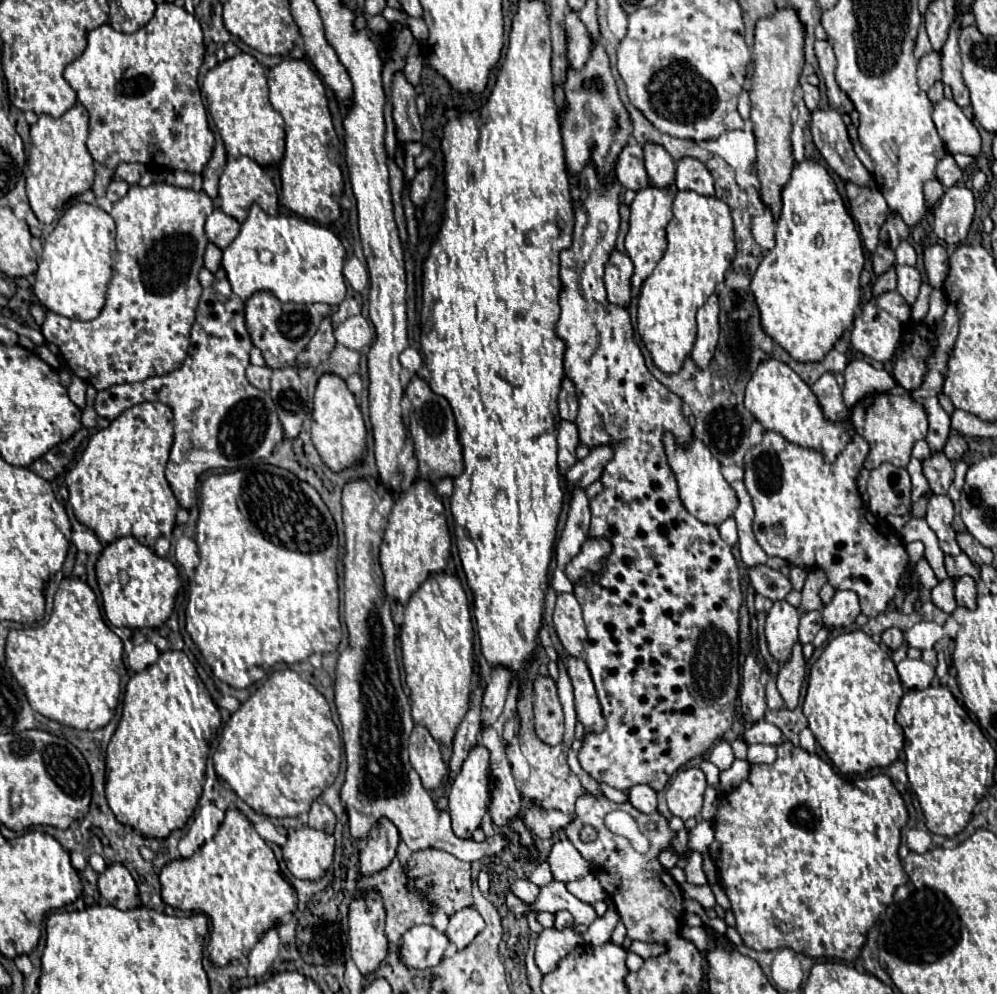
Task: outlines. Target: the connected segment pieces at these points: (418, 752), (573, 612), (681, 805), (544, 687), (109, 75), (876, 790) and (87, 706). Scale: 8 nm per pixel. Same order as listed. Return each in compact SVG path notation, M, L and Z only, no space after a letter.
M421 724L413 728L413 734L409 738L409 758L427 790L435 790L443 782L447 766L443 762L441 748L433 740L429 730Z
M557 594L557 604L553 612L555 632L565 652L577 658L583 658L583 642L587 638L581 606L573 594Z
M689 768L689 770L677 772L671 778L671 784L667 788L669 812L673 816L679 816L681 820L695 818L701 812L705 788L707 788L705 774L699 768Z
M537 676L533 680L533 690L535 690L533 700L535 732L545 744L557 746L563 742L563 710L557 698L555 682L551 676Z
M169 2L159 4L155 16L133 34L117 32L109 24L91 30L85 52L67 64L63 76L89 112L87 148L93 160L107 168L117 168L121 162L141 162L157 172L185 170L191 174L201 174L215 142L197 86L197 72L203 64L203 54L205 46L199 20L185 8Z
M785 742L777 748L777 760L773 764L753 764L749 778L743 780L733 792L721 798L717 816L713 818L715 840L709 846L709 856L719 870L721 888L725 890L731 902L731 910L735 914L735 930L739 932L743 944L753 950L791 948L797 954L805 954L809 958L833 958L833 960L853 962L859 956L867 940L867 932L875 924L875 918L891 904L897 886L909 882L909 876L905 874L901 858L897 854L901 842L901 828L907 824L907 818L909 816L905 802L885 774L873 778L855 778L855 780L843 778L817 754L809 754L803 748L793 746L791 742Z
M63 578L55 594L49 622L23 630L11 630L7 636L5 656L7 666L23 688L31 708L41 716L77 730L99 730L113 718L121 694L119 668L123 664L123 642L103 622L97 598L85 582L77 578Z

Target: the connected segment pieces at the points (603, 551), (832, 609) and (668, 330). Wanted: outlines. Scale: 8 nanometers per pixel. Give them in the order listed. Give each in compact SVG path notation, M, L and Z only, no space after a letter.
M589 538L581 552L577 554L577 558L573 558L567 568L565 568L565 574L569 580L577 582L579 578L587 576L589 572L593 574L599 574L603 570L603 558L609 554L611 550L611 544L607 538L601 538L601 540L595 540L595 538Z
M849 590L835 592L831 604L821 610L825 628L847 628L855 622L859 614L861 614L859 598L855 592Z
M677 192L673 200L673 218L665 228L667 232L667 250L653 270L653 274L645 280L639 294L639 306L637 306L637 332L645 344L645 348L651 352L653 364L665 372L675 374L683 366L683 360L691 354L697 334L695 314L699 306L705 304L705 300L715 292L715 286L725 280L725 272L729 270L733 258L735 258L735 238L733 238L733 220L729 214L729 208L725 202L713 198L699 196L695 192Z

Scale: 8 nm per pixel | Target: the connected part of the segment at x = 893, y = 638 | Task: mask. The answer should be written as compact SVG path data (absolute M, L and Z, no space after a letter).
M889 628L883 632L883 644L889 648L889 650L897 650L903 646L903 632L897 630L897 628Z

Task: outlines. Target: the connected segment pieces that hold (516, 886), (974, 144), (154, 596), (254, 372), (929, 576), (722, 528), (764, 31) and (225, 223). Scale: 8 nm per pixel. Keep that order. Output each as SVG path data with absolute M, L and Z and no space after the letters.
M515 880L515 882L511 884L511 892L513 892L517 898L521 898L523 902L527 902L527 904L535 902L535 898L537 898L537 894L539 894L537 886L535 886L533 882L529 882L529 880Z
M943 98L935 104L933 124L949 154L977 156L981 152L981 136L975 124L953 100Z
M119 538L105 546L95 568L103 598L103 610L113 626L159 628L171 616L179 590L177 568L169 560L159 558L147 546L139 544L135 538Z
M249 366L247 368L247 380L259 388L259 390L269 390L269 380L271 380L271 370L269 368L261 368L261 366Z
M921 562L915 572L917 572L917 578L919 578L919 582L921 582L923 588L931 590L933 586L937 586L937 578L935 578L935 574L933 574L933 570L929 568L927 562Z
M729 518L723 524L719 524L719 534L729 546L735 546L737 544L737 524L735 524L735 520Z
M777 8L773 16L759 18L755 26L755 72L751 88L751 122L757 138L757 178L759 192L765 206L771 208L775 220L781 214L781 190L791 178L793 154L791 154L791 110L793 110L793 90L799 84L799 74L803 68L803 48L805 48L805 28L797 16L797 10Z
M215 208L213 214L205 222L205 234L207 234L209 242L221 250L227 248L227 244L231 244L231 240L235 240L235 236L239 234L239 228L241 228L241 224L235 218L221 212L221 208Z

